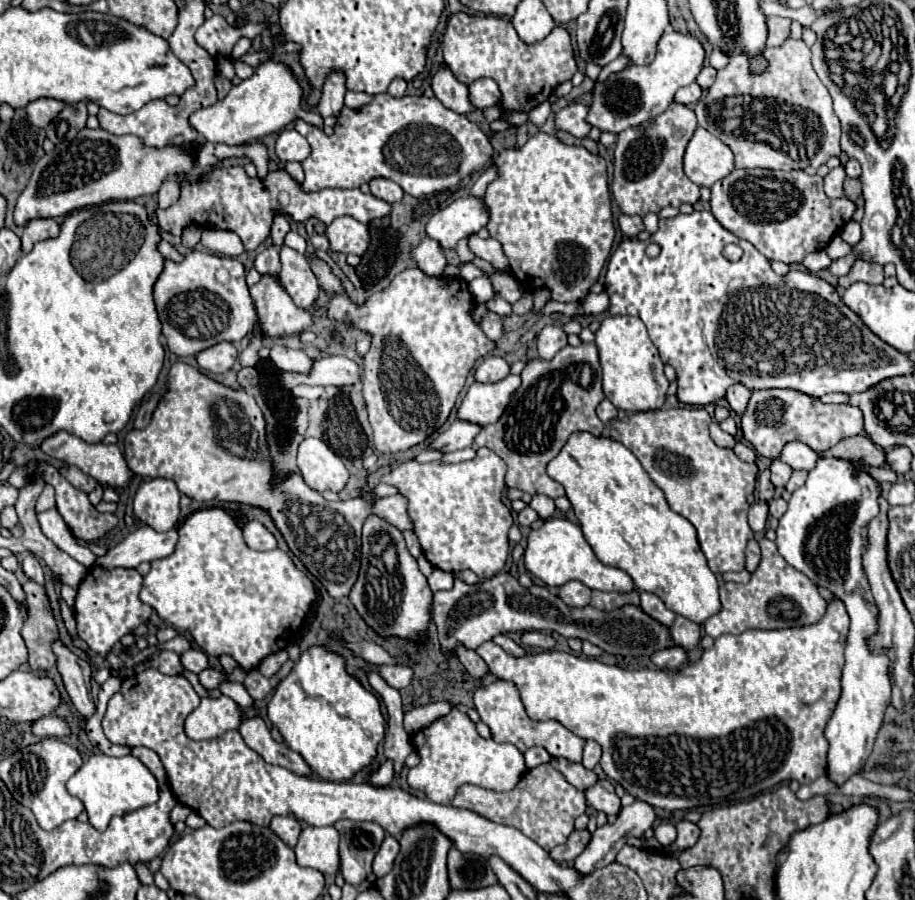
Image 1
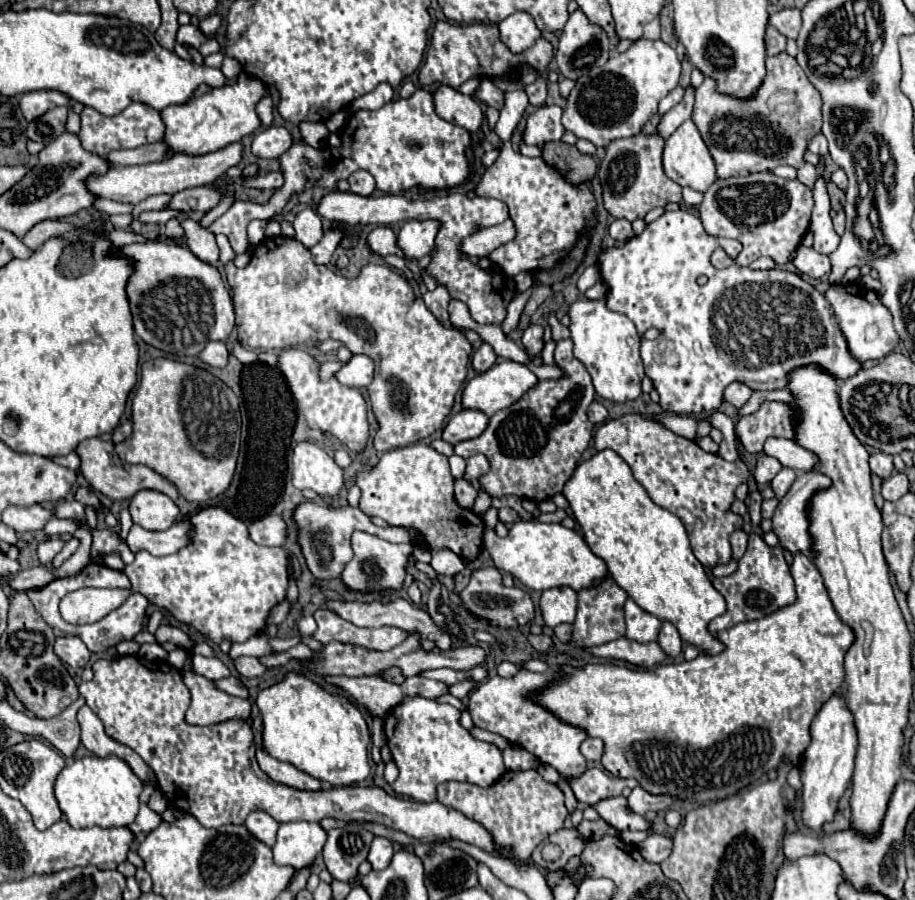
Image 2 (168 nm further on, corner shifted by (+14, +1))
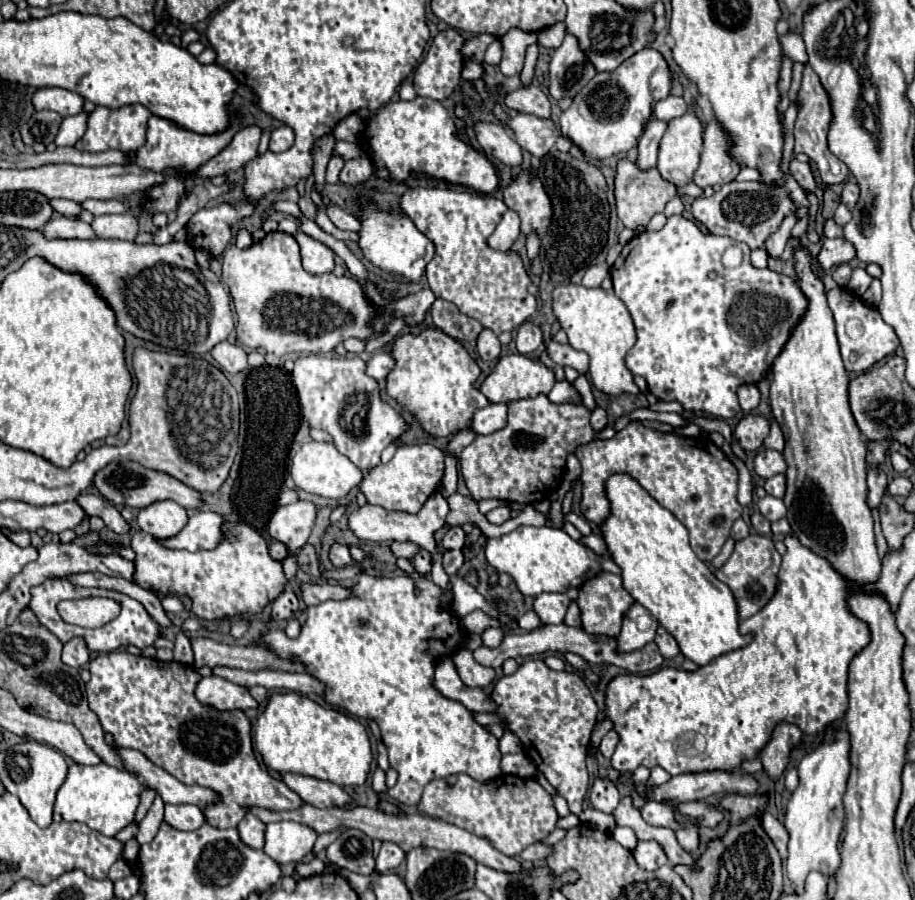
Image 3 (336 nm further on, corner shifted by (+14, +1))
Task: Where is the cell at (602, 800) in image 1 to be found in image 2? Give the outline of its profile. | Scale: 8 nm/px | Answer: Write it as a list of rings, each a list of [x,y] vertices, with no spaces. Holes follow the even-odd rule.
[[[625,797],[601,799],[593,807],[597,809],[601,819],[605,819],[609,825],[613,825],[619,831],[637,831],[637,829],[649,831],[649,823],[645,821],[645,817],[633,813],[627,807],[627,799]]]

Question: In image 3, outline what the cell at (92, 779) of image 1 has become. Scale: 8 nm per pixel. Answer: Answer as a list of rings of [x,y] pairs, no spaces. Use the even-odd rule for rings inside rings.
[[[73,763],[69,767],[65,783],[57,791],[55,813],[59,813],[65,821],[81,821],[87,823],[91,829],[107,837],[113,837],[133,821],[141,799],[141,791],[143,785],[129,771],[121,771],[107,763],[99,765]]]

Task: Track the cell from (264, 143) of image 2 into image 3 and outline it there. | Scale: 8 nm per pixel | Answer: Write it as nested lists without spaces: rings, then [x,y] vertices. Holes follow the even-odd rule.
[[[281,125],[273,131],[271,135],[271,143],[269,143],[269,149],[279,153],[279,151],[287,151],[291,145],[295,143],[295,133],[289,125]]]

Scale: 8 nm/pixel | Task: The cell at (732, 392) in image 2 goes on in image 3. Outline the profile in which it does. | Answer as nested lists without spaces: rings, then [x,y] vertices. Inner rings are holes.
[[[755,383],[741,385],[739,391],[737,391],[737,395],[739,395],[739,403],[741,403],[743,411],[755,409],[759,405],[759,401],[761,401],[761,393],[759,393],[759,389],[757,389]]]

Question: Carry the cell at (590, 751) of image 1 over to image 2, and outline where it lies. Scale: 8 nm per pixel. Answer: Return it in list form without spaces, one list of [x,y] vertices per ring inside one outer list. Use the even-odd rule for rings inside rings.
[[[585,739],[585,743],[581,743],[581,755],[587,759],[587,761],[599,761],[603,753],[603,741],[601,739]]]

